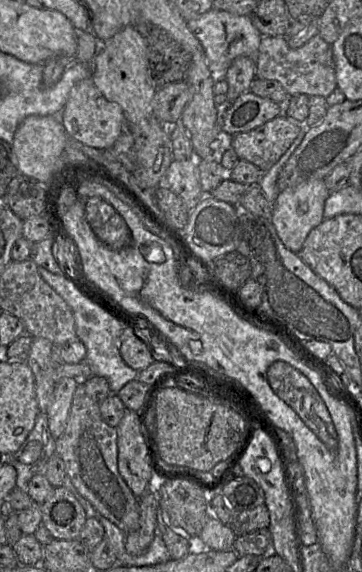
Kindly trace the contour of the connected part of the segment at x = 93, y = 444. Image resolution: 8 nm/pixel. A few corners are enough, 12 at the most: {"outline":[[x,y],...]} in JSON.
{"outline":[[80,380],[55,440],[77,492],[128,534],[139,498],[117,429]]}

